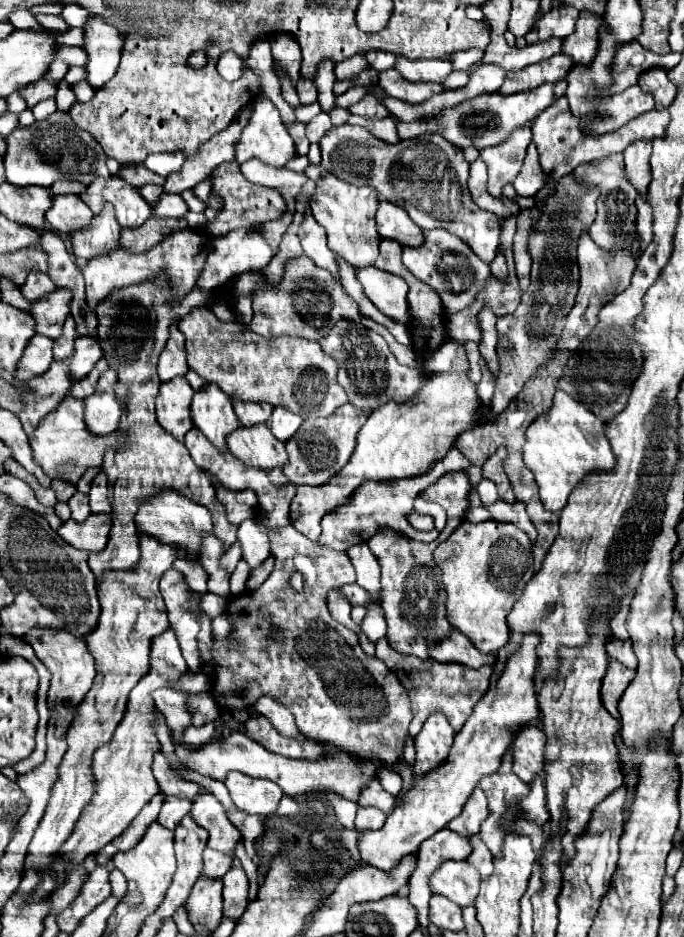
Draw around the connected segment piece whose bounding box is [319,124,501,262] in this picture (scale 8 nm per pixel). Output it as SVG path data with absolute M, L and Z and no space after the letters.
M345 124L339 130L331 130L319 142L323 154L321 166L329 174L335 174L339 180L353 186L375 188L383 200L405 208L419 228L445 228L469 244L481 260L491 262L495 258L501 232L499 216L481 210L471 200L467 188L469 164L457 146L449 144L441 134L425 134L397 144L379 142L373 134L369 142L357 142L355 136L351 126Z

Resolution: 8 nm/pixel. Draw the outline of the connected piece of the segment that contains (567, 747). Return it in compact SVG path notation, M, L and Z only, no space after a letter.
M603 620L603 622L597 622L595 626L591 626L591 642L583 648L561 648L559 650L559 658L561 658L561 668L559 668L559 676L557 678L551 678L543 684L543 688L539 690L539 708L543 712L543 732L547 736L547 746L545 746L545 760L547 760L547 772L545 772L545 792L547 792L547 808L549 808L549 828L551 828L551 842L555 838L561 838L561 846L563 846L563 856L567 860L571 860L575 856L575 840L587 832L587 820L591 820L591 814L595 810L595 806L607 798L607 794L611 794L613 790L617 790L621 784L623 784L623 776L621 776L621 762L619 762L619 752L617 752L617 746L615 746L615 734L619 732L619 720L615 720L607 710L605 706L601 704L601 694L599 694L599 688L601 688L601 680L605 676L605 670L607 670L607 652L605 652L605 642L607 642L607 636L611 634L609 630L609 622Z

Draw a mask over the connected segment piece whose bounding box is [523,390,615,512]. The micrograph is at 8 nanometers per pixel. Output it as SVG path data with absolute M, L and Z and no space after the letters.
M557 390L553 406L529 426L523 446L523 460L535 474L539 496L549 512L561 512L567 504L569 490L575 490L589 474L599 474L615 468L615 454L605 436L605 422L587 406Z

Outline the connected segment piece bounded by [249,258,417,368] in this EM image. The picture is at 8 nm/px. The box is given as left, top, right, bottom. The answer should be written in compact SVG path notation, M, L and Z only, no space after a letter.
M299 258L287 264L285 268L285 278L283 284L279 284L275 290L269 288L265 290L259 298L255 298L253 302L255 306L255 318L249 324L249 328L261 336L281 336L281 334L289 334L289 336L303 336L307 340L321 340L329 334L331 326L335 326L335 322L339 320L351 320L351 322L359 322L363 326L367 326L369 330L375 330L377 334L381 334L385 338L385 342L389 344L391 354L403 364L403 366L411 366L415 368L415 354L411 350L411 346L403 346L399 344L391 332L373 322L367 316L361 316L357 304L353 298L347 296L347 292L343 290L341 282L335 282L333 276L327 270L317 268L309 258Z

